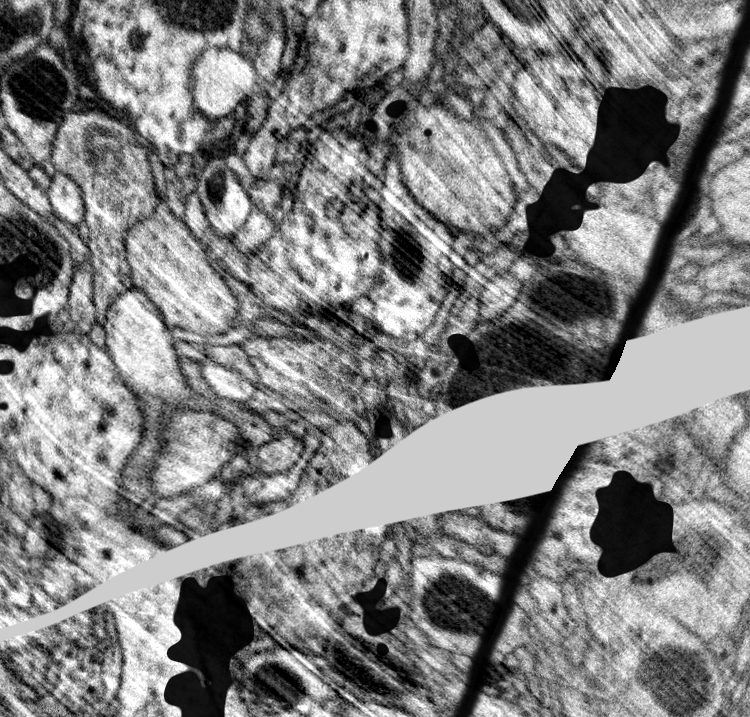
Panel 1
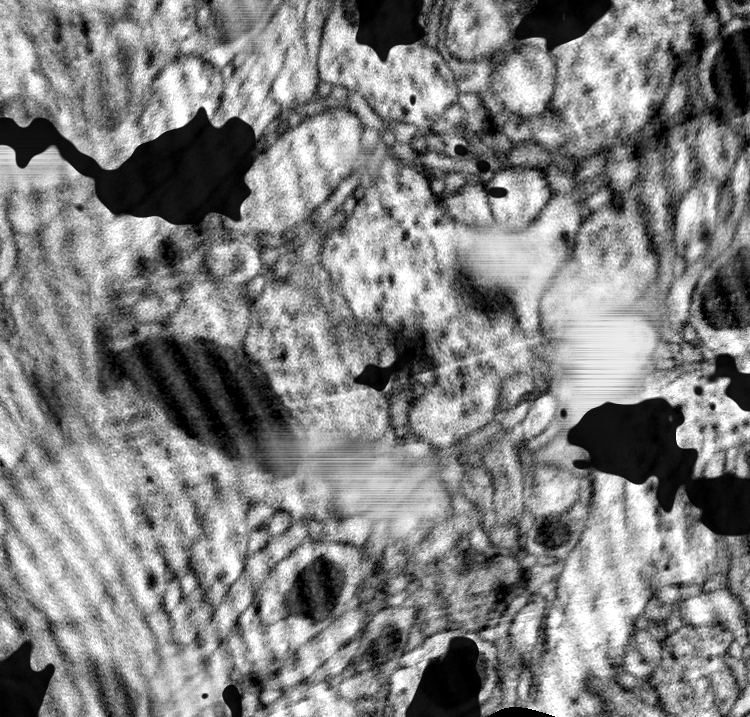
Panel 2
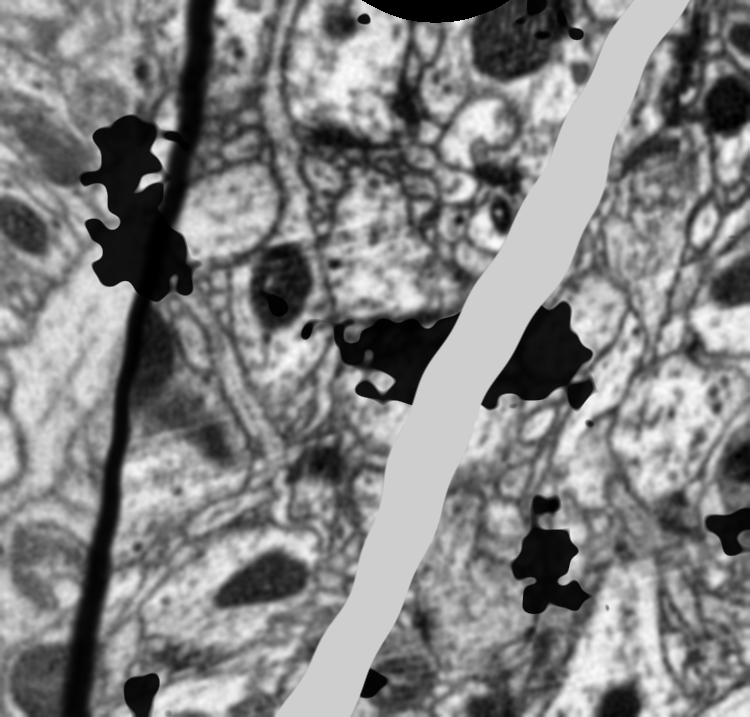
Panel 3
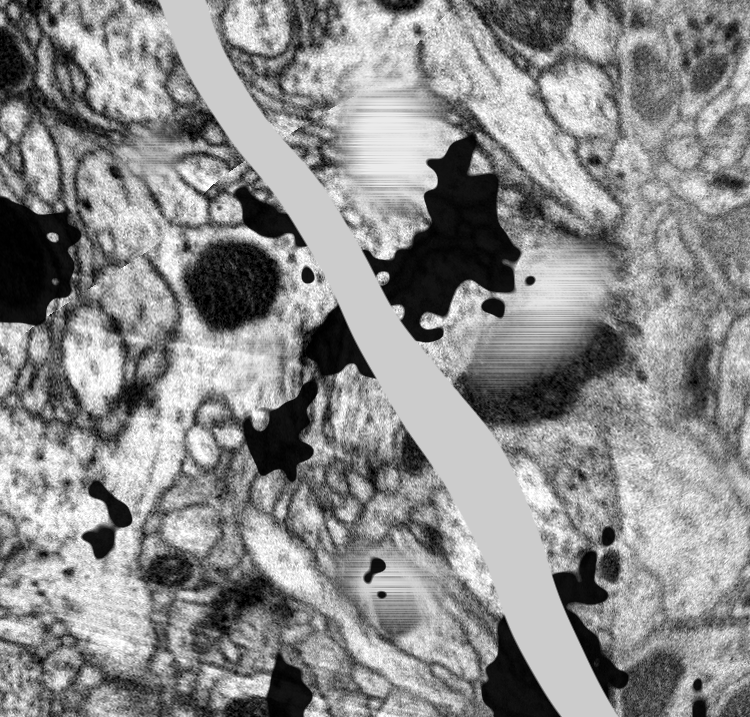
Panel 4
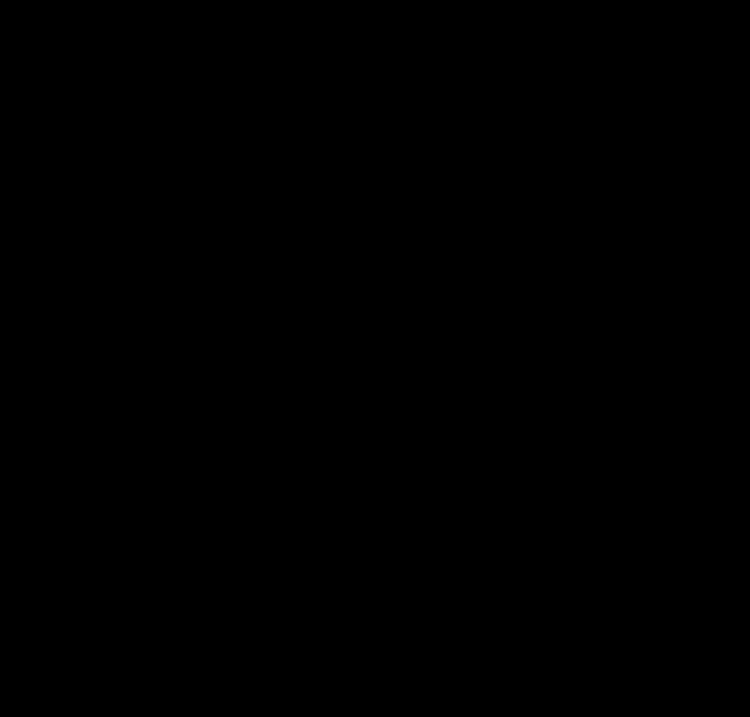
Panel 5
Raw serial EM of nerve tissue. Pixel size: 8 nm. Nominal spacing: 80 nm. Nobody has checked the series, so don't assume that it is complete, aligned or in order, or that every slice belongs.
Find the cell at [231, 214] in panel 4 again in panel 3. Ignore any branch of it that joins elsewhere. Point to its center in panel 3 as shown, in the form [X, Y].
[478, 264]

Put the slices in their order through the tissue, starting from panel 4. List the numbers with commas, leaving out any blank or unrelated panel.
4, 2, 1, 3

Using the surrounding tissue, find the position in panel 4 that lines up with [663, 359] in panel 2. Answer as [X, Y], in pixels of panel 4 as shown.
[63, 405]

